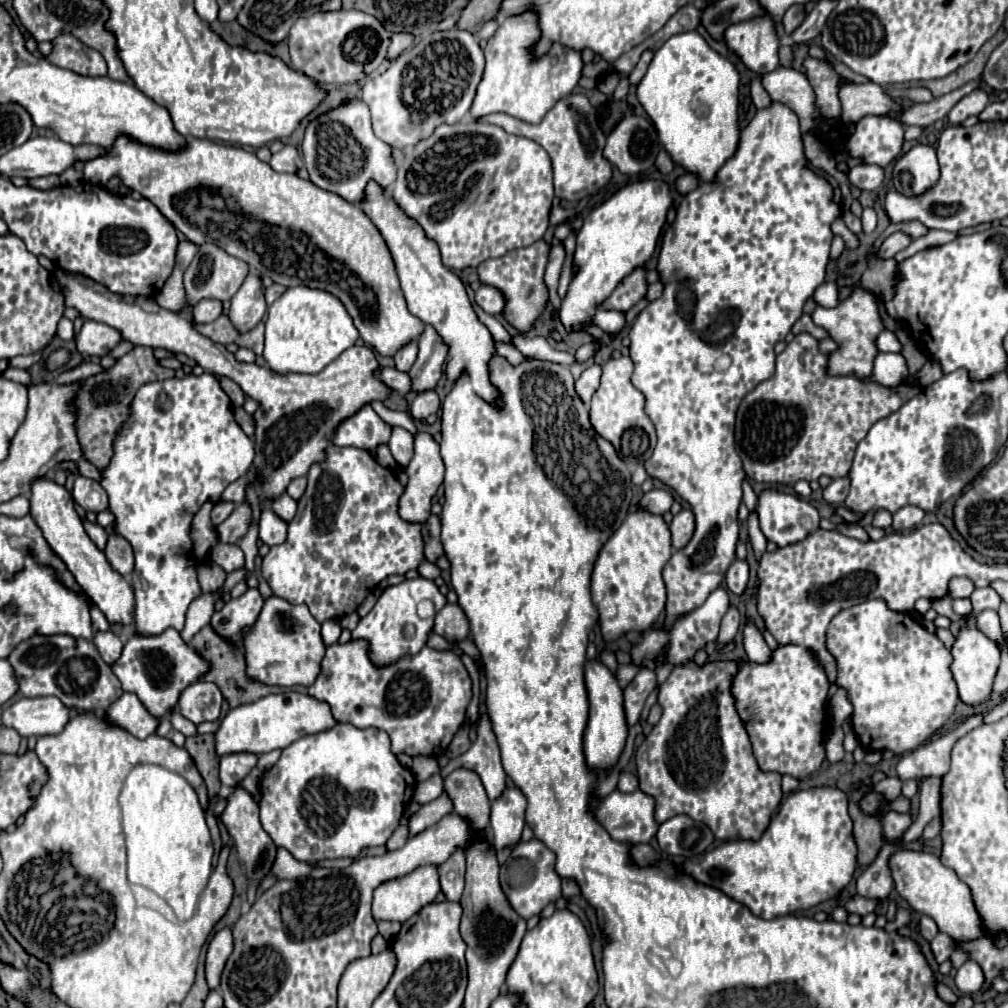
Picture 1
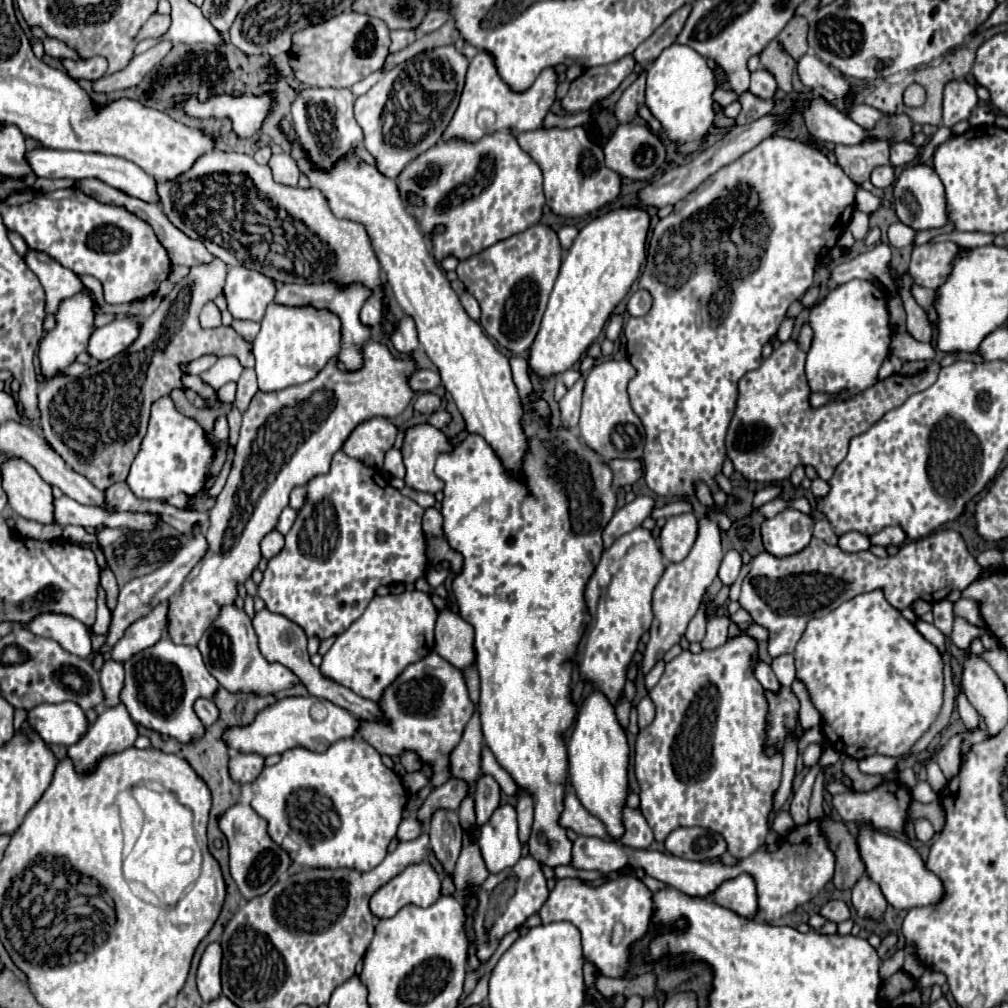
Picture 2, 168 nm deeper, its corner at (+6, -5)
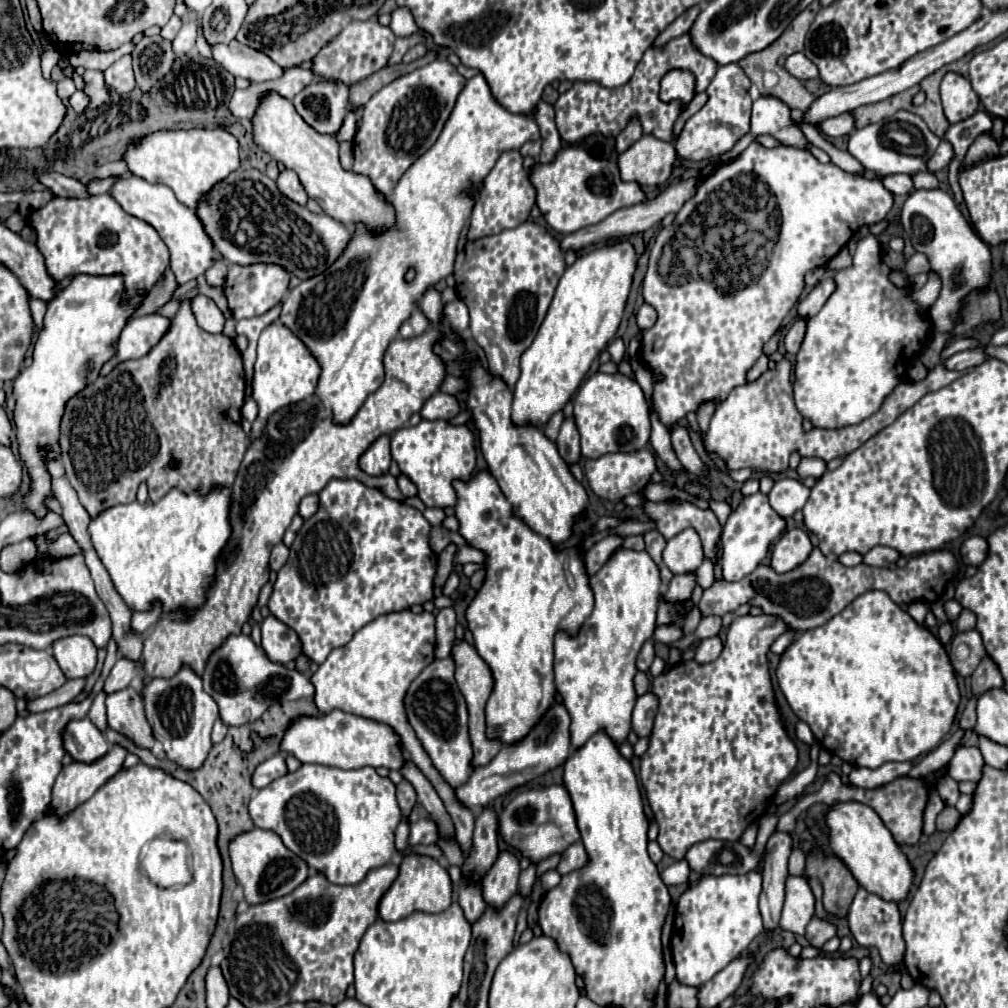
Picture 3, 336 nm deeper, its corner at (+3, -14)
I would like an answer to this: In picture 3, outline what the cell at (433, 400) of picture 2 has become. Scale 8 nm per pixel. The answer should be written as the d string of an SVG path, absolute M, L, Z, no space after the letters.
M435 392L421 408L421 416L425 420L451 420L459 414L459 402L455 396Z

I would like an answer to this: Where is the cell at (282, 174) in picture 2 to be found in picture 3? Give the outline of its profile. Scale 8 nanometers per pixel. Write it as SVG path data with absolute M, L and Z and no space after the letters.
M283 170L281 174L279 174L279 178L277 178L277 188L287 196L287 198L291 198L291 200L295 200L297 204L305 204L307 202L307 192L305 192L305 188L301 186L301 182L299 182L299 178L297 178L297 174L293 172L293 170Z

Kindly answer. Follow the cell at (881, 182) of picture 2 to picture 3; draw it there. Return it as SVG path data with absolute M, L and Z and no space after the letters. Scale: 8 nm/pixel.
M891 174L887 178L881 178L881 182L895 196L903 196L903 194L909 194L913 190L913 182L911 182L909 174Z

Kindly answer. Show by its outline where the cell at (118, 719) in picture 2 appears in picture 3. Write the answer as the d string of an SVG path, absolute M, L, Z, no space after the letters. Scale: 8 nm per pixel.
M115 744L95 762L71 762L57 776L49 806L55 808L59 816L65 816L69 810L89 800L109 778L113 778L123 768L125 756L127 748Z

